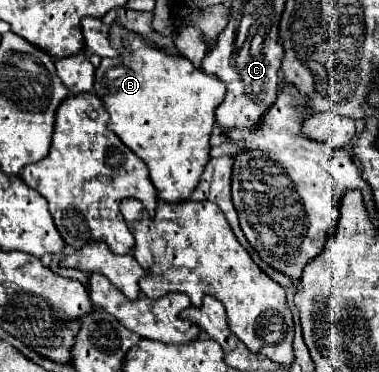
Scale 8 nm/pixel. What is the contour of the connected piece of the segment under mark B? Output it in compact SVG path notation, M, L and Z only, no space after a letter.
M117 21L111 23L109 39L113 43L125 43L117 57L101 59L101 65L95 71L93 93L103 97L105 109L109 111L109 129L121 137L149 167L151 181L163 201L183 201L189 199L191 191L199 183L199 177L209 161L209 137L215 123L215 109L223 101L225 83L215 75L197 69L187 57L165 51L163 47L147 41L145 37L125 29Z

